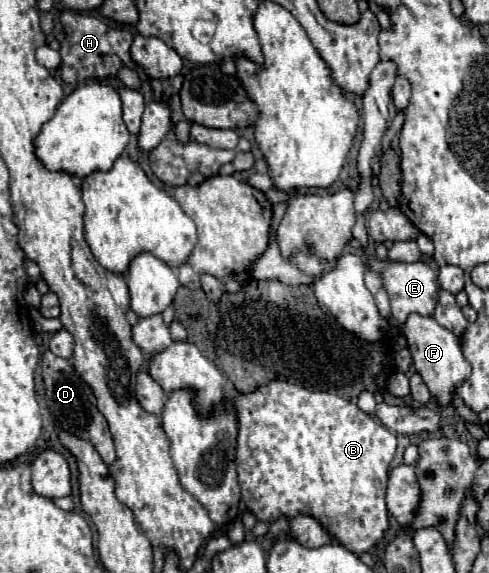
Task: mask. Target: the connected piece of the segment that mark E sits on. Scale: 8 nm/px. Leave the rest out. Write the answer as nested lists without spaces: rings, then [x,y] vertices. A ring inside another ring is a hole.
[[[371,255],[367,259],[367,269],[371,269],[377,275],[381,275],[383,287],[389,293],[391,313],[399,323],[403,323],[411,313],[433,315],[433,309],[437,305],[439,281],[437,281],[435,271],[427,263],[423,263],[423,261],[419,261],[419,263],[403,263],[403,261],[391,261],[389,257],[379,259],[379,257]]]

